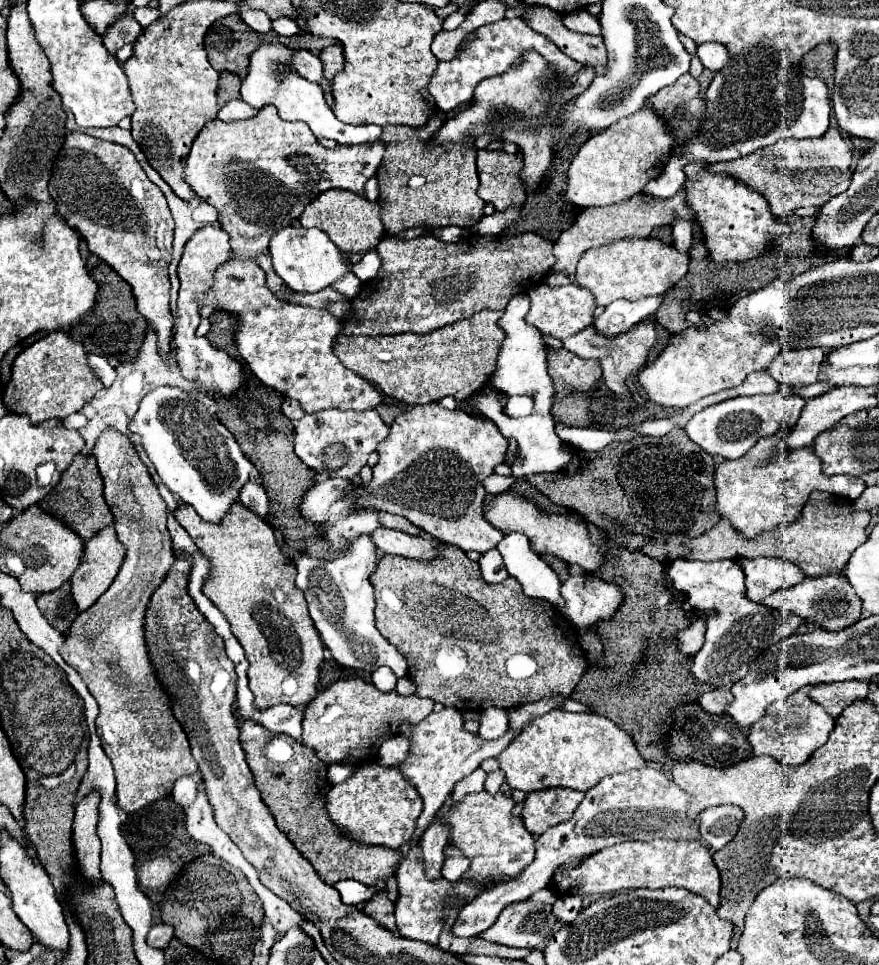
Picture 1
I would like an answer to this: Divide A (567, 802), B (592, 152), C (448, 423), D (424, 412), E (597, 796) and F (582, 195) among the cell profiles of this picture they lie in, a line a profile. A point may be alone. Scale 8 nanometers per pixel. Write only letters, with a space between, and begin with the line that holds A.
A
B F
C D
E

